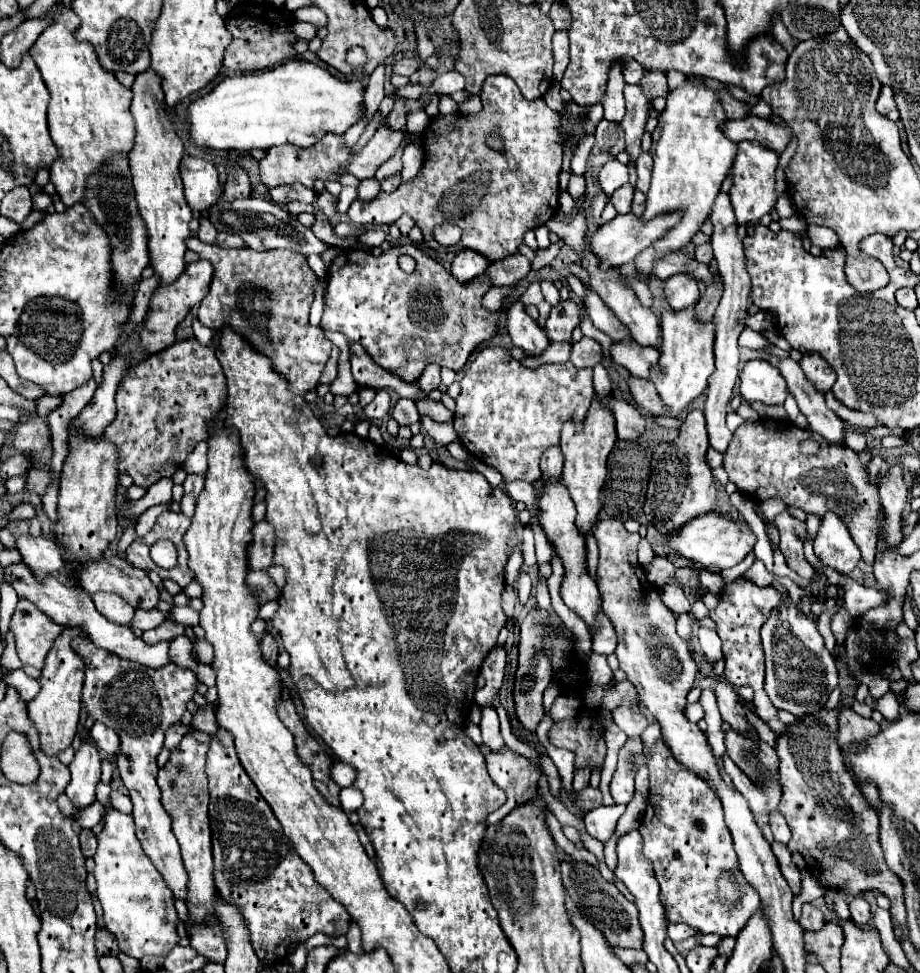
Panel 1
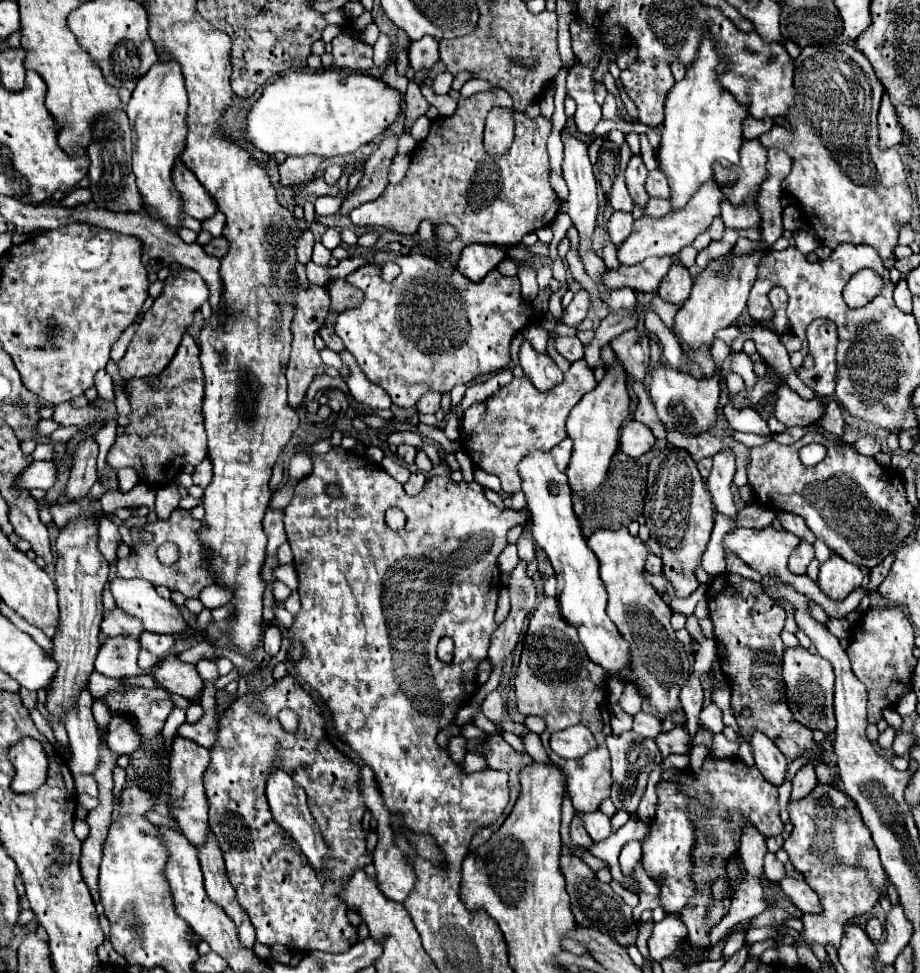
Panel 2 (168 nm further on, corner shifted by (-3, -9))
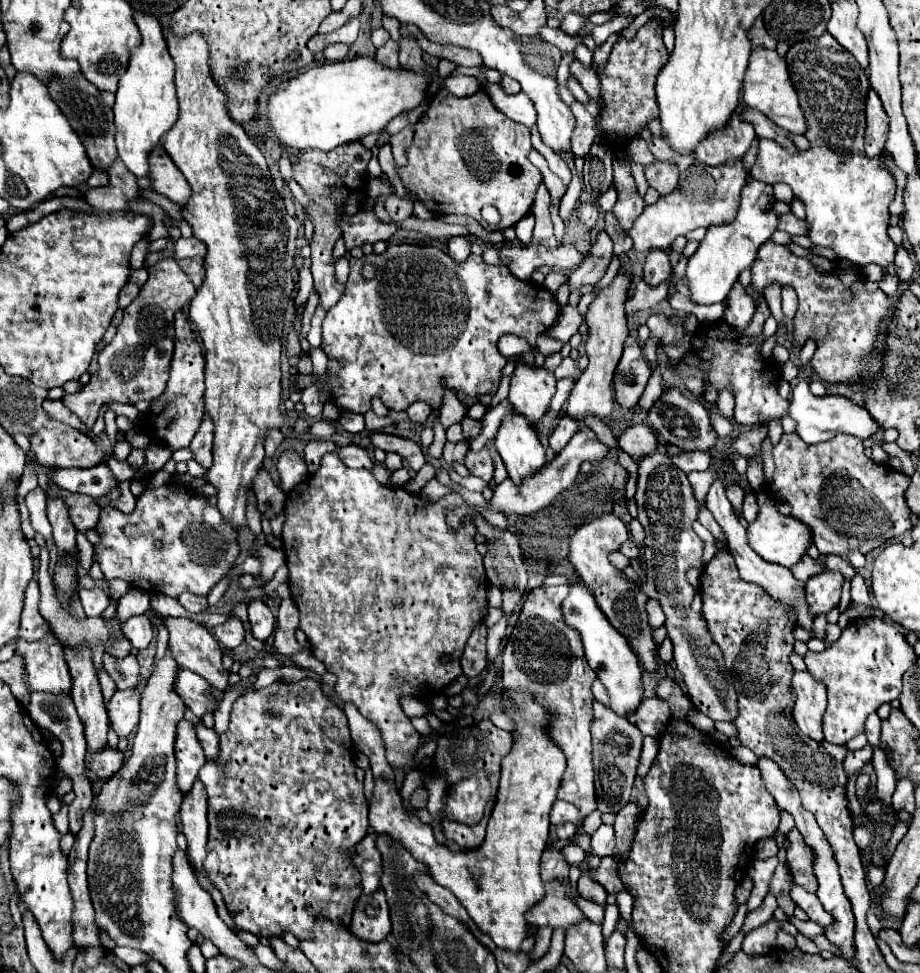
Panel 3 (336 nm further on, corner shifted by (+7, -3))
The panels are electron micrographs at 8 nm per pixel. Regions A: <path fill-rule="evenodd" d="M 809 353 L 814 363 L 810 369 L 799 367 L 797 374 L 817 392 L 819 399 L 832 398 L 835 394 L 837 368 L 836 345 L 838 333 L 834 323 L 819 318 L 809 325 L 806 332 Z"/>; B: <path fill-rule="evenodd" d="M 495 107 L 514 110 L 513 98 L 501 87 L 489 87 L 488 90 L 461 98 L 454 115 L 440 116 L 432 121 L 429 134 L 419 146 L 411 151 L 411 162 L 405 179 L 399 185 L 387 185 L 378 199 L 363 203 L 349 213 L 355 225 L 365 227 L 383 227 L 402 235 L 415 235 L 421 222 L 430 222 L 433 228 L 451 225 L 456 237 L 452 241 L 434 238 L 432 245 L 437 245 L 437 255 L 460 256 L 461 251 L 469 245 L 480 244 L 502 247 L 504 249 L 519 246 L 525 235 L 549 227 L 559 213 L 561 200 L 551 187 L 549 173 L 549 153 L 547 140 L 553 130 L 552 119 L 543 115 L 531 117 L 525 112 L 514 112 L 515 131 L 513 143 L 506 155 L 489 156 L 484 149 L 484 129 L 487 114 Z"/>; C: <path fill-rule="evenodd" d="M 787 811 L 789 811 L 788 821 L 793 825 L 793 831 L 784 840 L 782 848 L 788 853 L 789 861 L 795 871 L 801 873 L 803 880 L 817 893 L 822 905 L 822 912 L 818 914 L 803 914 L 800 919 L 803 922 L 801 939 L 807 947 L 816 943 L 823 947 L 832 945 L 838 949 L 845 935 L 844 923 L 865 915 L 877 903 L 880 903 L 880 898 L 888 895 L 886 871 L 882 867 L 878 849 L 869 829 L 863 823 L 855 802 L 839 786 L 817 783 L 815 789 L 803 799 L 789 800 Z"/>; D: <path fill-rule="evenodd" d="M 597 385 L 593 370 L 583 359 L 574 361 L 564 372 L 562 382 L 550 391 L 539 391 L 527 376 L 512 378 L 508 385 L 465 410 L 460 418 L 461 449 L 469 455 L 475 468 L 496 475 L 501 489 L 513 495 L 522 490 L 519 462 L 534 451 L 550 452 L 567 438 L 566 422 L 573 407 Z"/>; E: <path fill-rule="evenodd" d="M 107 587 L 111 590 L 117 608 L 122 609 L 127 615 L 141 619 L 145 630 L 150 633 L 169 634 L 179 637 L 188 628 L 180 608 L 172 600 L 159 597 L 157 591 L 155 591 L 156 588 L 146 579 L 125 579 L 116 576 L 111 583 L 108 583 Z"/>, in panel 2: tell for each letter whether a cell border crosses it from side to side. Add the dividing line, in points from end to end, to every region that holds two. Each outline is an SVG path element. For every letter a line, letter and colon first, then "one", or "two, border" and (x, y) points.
A: one
B: one
C: one
D: one
E: one

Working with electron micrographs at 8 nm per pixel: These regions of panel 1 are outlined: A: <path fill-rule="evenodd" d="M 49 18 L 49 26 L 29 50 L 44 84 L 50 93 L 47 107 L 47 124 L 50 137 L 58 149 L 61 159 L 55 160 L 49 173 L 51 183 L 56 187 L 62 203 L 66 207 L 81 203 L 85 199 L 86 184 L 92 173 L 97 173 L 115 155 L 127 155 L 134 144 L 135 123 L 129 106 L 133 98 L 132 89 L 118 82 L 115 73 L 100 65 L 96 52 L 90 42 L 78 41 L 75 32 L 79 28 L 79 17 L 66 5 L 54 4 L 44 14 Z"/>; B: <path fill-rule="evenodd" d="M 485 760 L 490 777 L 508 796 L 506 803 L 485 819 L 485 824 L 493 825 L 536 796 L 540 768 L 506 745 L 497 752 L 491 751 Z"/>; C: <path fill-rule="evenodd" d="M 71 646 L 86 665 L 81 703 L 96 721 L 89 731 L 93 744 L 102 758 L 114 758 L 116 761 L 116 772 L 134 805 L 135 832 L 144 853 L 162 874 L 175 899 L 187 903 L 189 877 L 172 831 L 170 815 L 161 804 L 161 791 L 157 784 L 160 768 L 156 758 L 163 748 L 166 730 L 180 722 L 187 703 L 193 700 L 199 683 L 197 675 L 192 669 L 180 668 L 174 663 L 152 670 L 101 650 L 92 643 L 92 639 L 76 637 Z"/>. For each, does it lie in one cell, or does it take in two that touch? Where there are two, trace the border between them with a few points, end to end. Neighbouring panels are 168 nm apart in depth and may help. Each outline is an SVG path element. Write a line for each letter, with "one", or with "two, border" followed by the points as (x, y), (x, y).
A: one
B: one
C: two, border (96, 721), (101, 721), (109, 726), (118, 736), (120, 747), (114, 755), (115, 758)

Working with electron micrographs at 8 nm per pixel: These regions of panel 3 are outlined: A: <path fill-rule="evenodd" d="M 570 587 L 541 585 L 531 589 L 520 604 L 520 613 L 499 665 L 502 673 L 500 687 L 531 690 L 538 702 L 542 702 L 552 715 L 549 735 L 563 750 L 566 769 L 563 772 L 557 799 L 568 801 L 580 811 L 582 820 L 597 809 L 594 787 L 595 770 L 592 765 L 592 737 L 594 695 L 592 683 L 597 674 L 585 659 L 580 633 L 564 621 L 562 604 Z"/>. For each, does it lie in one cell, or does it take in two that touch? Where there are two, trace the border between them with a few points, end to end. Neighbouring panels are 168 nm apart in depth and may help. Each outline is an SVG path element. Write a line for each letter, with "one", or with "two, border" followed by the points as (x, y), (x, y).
A: one

